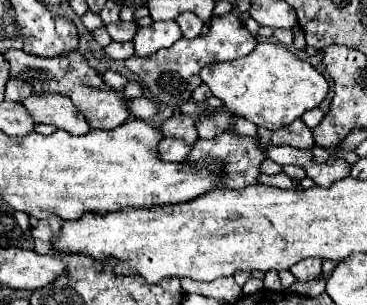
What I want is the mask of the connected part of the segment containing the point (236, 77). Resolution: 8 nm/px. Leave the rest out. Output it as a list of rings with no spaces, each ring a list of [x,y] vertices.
[[[258,43],[246,57],[206,65],[200,71],[200,79],[228,111],[270,131],[276,131],[318,107],[328,93],[328,81],[308,61],[298,59],[280,43]]]

